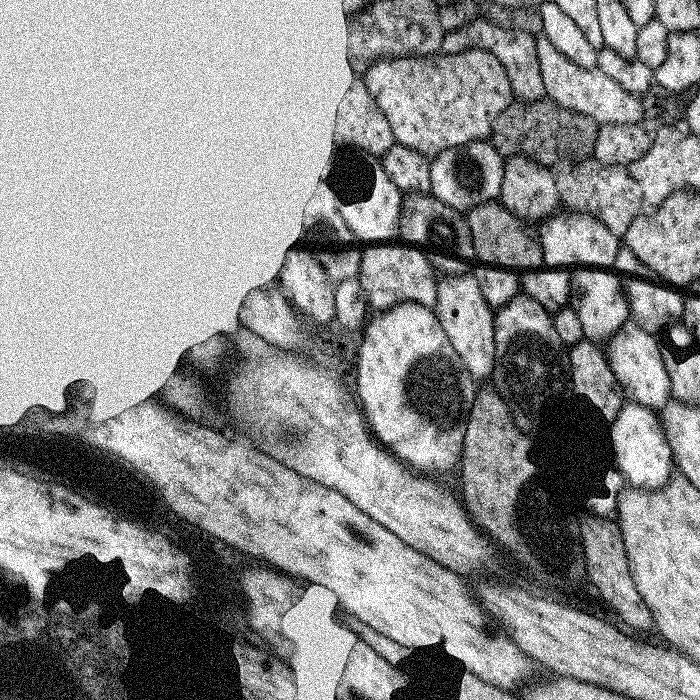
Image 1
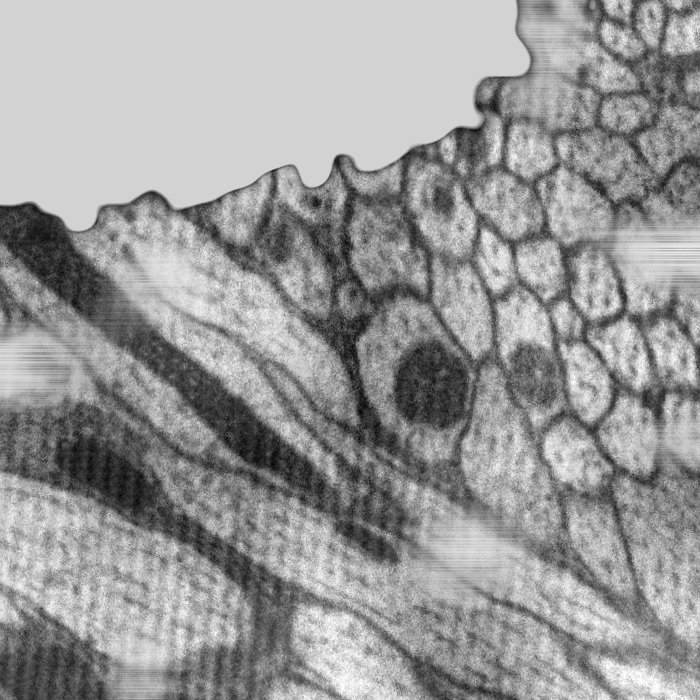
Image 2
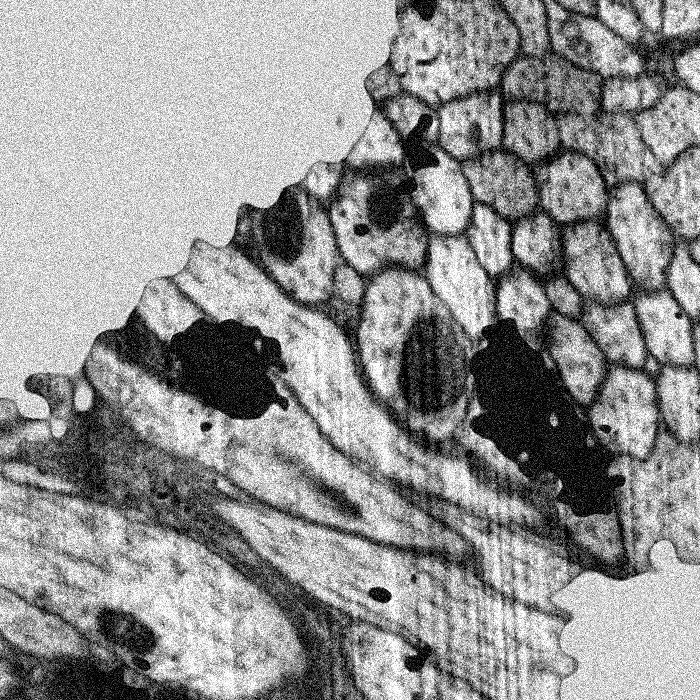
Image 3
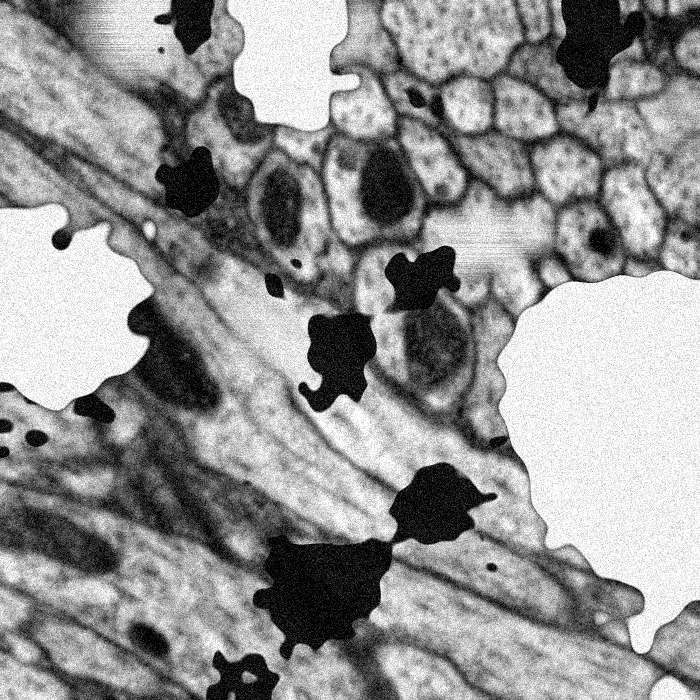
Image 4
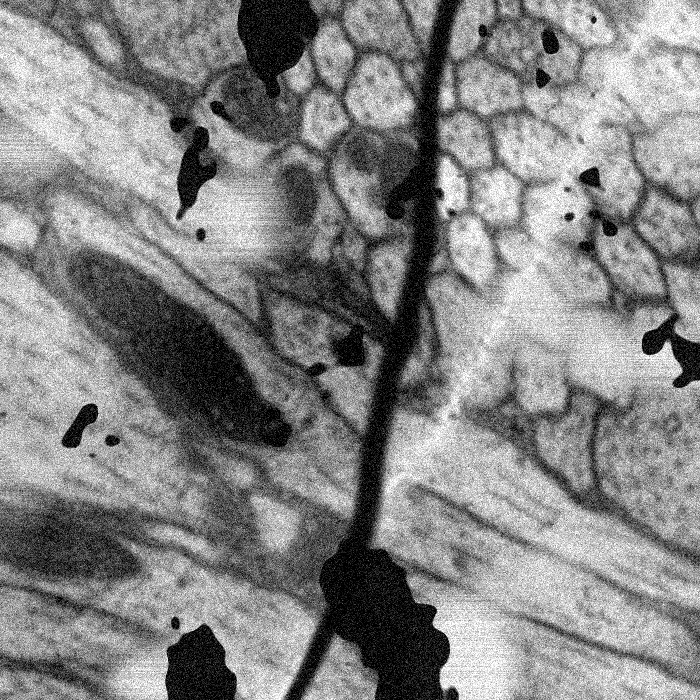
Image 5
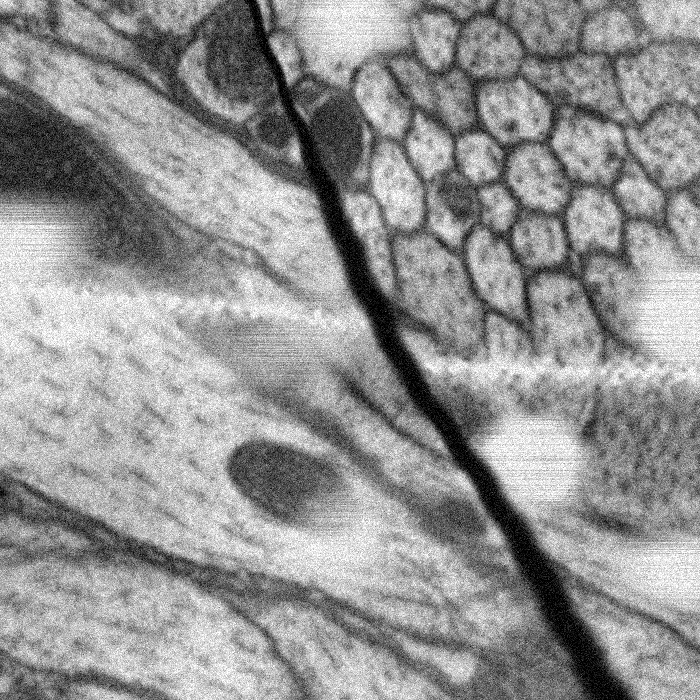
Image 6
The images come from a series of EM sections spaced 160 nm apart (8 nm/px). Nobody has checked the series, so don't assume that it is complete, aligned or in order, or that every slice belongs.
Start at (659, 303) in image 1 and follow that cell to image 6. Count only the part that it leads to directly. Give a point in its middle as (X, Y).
(593, 149)

